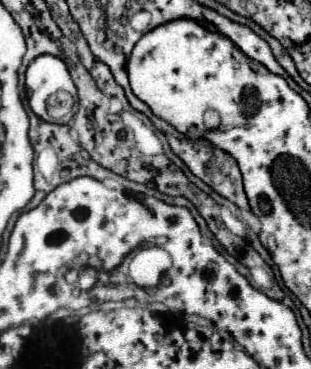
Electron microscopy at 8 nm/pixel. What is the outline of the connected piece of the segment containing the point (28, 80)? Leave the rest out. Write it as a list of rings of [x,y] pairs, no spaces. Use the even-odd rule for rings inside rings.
[[[53,55],[35,57],[25,71],[25,87],[29,97],[29,107],[43,121],[53,123],[55,119],[47,113],[47,99],[57,91],[67,91],[77,95],[77,89],[71,81],[71,75],[63,61]]]

